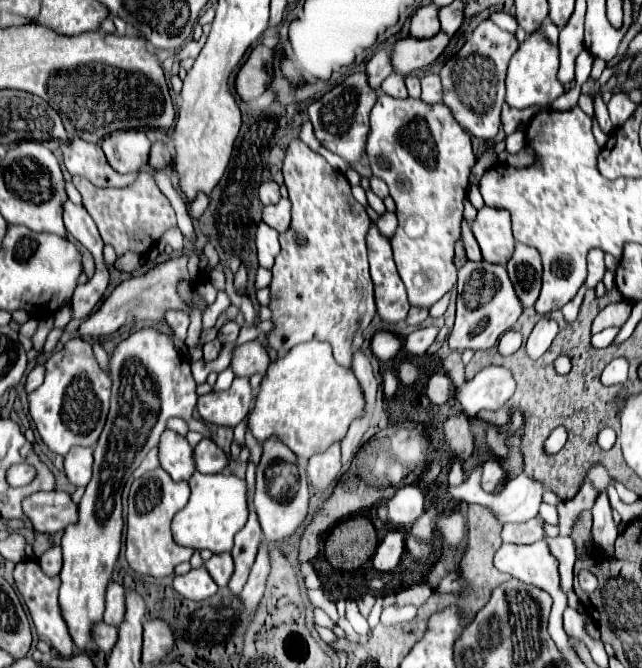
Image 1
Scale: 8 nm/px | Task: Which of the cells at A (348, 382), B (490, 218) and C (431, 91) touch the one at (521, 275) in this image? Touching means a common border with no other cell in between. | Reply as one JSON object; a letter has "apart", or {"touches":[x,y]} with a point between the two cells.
{"A":"apart","B":{"touches":[512,254]},"C":"apart"}

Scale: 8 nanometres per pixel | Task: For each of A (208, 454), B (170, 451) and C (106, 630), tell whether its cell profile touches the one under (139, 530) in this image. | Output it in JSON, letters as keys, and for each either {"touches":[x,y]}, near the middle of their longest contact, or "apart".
{"A":"apart","B":{"touches":[172,477]},"C":"apart"}

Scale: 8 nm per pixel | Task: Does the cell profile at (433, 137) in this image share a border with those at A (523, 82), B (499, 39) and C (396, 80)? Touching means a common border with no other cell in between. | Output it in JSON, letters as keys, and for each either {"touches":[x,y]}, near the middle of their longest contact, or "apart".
{"A":"apart","B":{"touches":[456,119]},"C":{"touches":[393,96]}}

